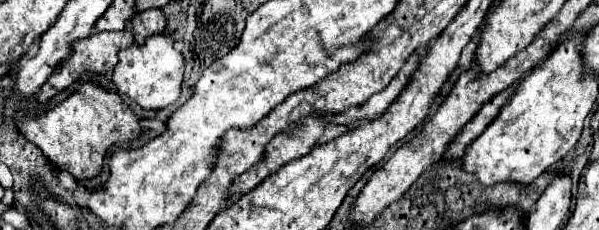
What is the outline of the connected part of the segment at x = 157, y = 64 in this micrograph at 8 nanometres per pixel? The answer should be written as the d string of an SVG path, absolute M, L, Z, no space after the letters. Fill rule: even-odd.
M161 33L161 35L147 37L147 41L141 47L131 45L129 49L121 49L119 63L113 71L113 83L115 83L119 93L125 93L129 99L133 99L143 109L165 109L165 107L173 105L179 99L181 83L183 83L183 55L175 49L173 39L169 35Z

